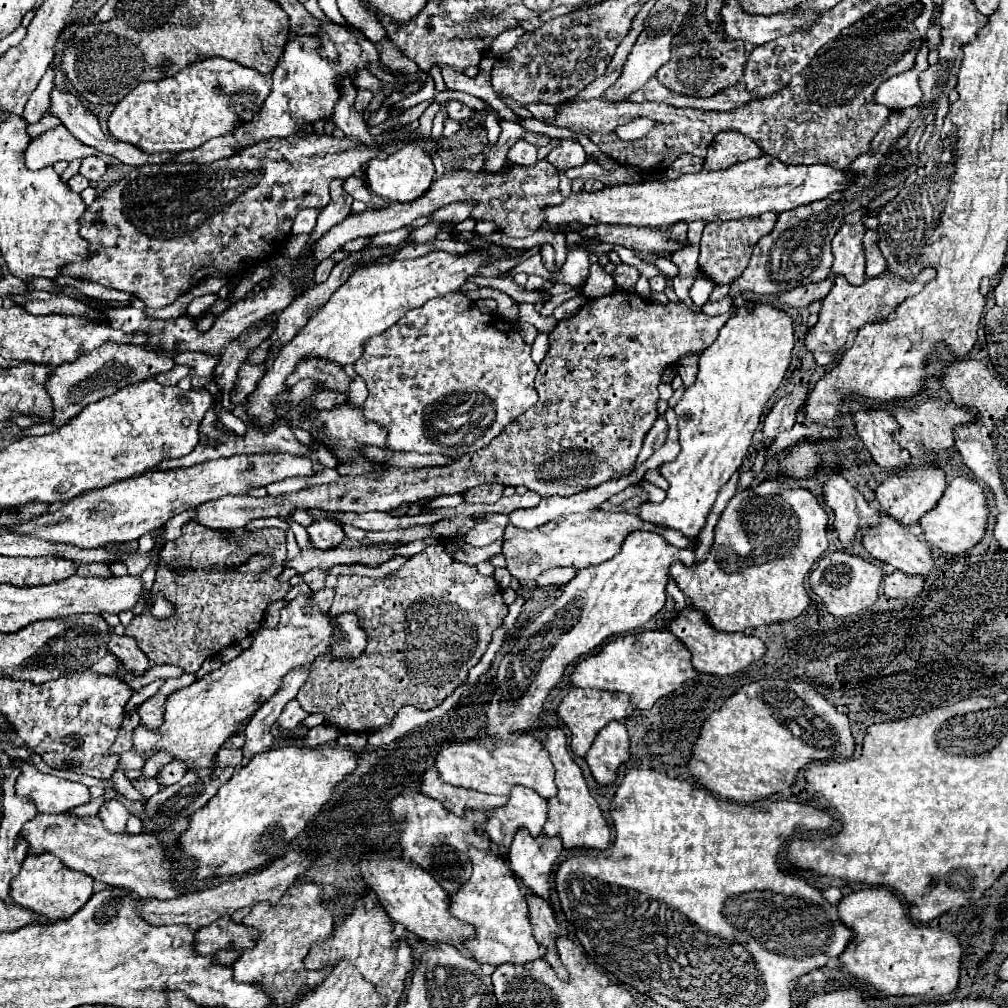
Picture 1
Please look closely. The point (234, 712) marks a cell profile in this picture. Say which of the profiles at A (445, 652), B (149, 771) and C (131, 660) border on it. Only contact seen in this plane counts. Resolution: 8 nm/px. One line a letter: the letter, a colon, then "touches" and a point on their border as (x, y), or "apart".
A: touches (360, 626)
B: touches (167, 751)
C: apart

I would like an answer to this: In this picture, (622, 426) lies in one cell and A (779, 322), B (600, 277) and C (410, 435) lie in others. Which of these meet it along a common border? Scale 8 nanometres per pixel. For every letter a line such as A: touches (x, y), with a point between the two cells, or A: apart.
A: touches (720, 331)
B: touches (600, 296)
C: touches (509, 422)

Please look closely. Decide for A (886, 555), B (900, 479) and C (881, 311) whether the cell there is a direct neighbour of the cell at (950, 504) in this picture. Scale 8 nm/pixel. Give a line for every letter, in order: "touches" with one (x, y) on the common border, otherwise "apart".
A: touches (927, 541)
B: touches (935, 504)
C: apart

